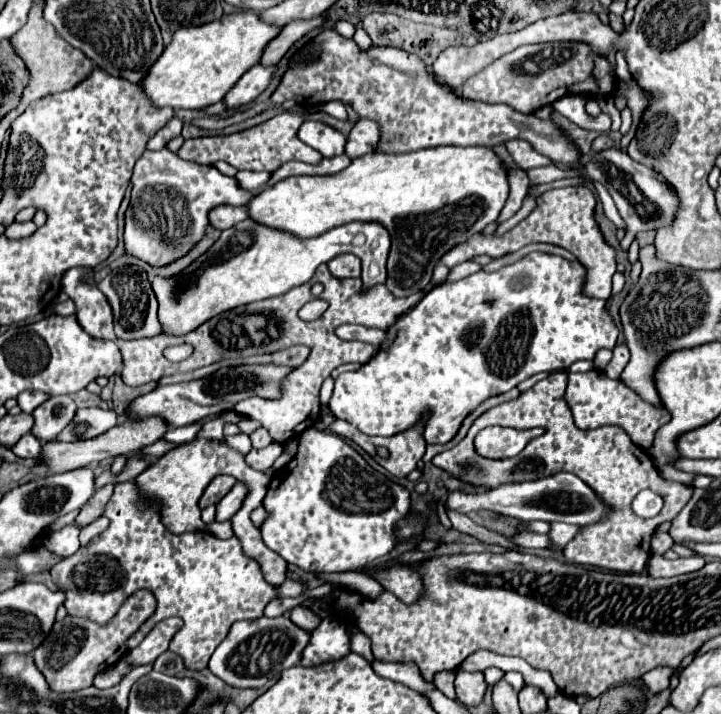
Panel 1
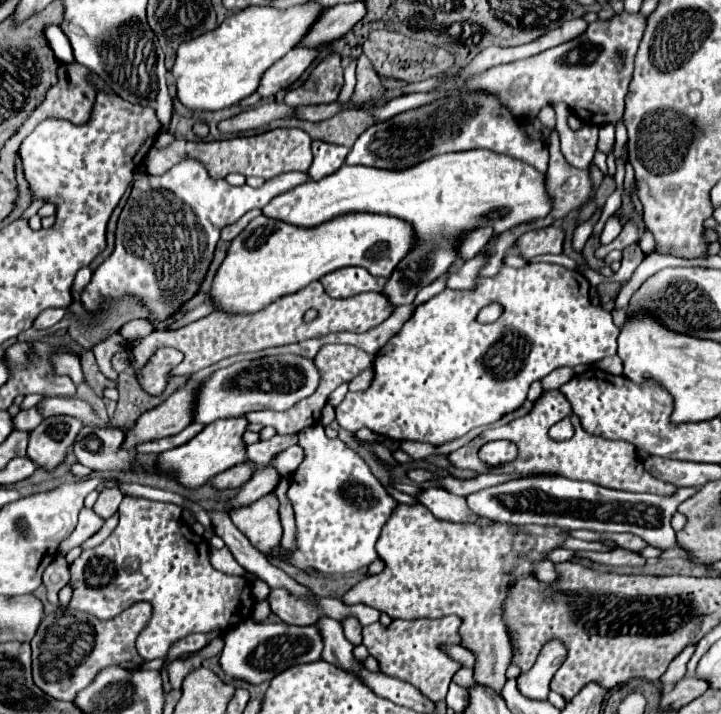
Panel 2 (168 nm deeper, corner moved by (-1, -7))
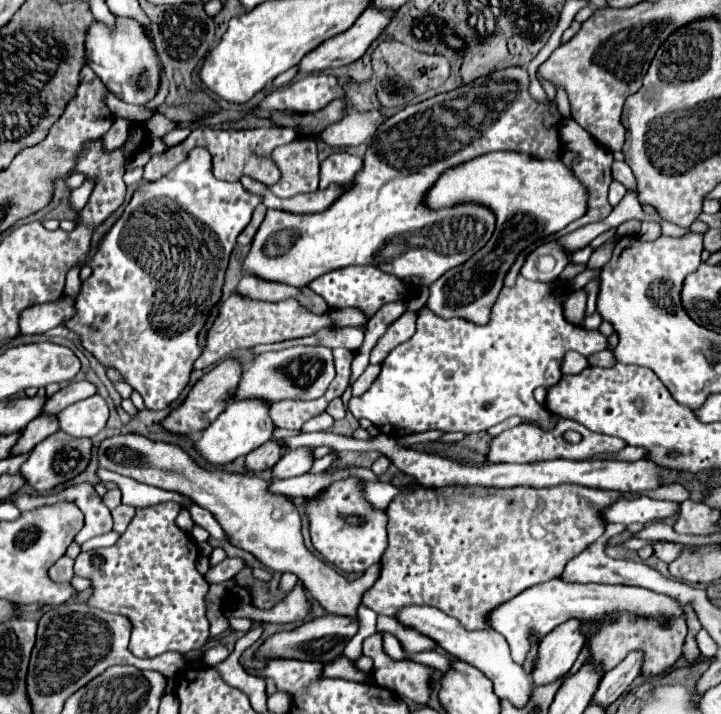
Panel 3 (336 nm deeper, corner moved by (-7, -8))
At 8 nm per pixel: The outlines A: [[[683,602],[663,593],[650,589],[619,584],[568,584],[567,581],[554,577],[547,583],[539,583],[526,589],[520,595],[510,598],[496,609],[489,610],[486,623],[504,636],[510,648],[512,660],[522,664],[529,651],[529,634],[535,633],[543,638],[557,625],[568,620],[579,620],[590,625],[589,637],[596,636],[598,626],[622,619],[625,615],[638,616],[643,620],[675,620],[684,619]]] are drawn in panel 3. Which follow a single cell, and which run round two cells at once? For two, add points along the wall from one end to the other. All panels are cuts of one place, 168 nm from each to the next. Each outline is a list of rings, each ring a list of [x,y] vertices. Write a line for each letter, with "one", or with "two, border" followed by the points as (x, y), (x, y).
A: one

